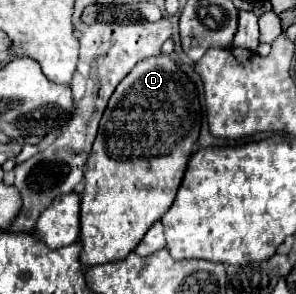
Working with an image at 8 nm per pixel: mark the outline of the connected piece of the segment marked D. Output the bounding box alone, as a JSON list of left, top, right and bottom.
[80,55,202,267]

